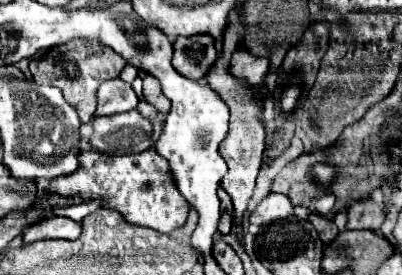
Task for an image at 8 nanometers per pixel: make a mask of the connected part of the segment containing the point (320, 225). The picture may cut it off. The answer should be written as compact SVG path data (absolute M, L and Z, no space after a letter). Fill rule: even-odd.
M311 212L311 214L309 214L309 222L311 222L311 224L315 226L315 230L319 232L319 238L321 238L323 244L333 242L333 238L339 234L339 228L335 226L335 222L329 220L329 218L325 218L325 216L321 216L321 214Z

